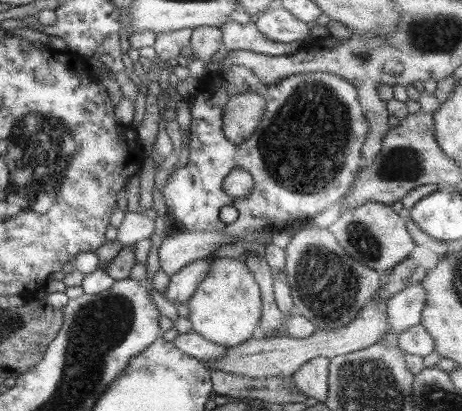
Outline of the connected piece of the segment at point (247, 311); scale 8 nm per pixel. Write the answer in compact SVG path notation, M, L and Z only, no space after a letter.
M212 257L212 260L208 275L200 281L186 304L188 306L188 320L192 325L191 332L209 341L212 345L224 346L227 349L232 346L242 345L248 338L253 337L253 331L256 324L258 324L261 313L259 286L240 258Z

